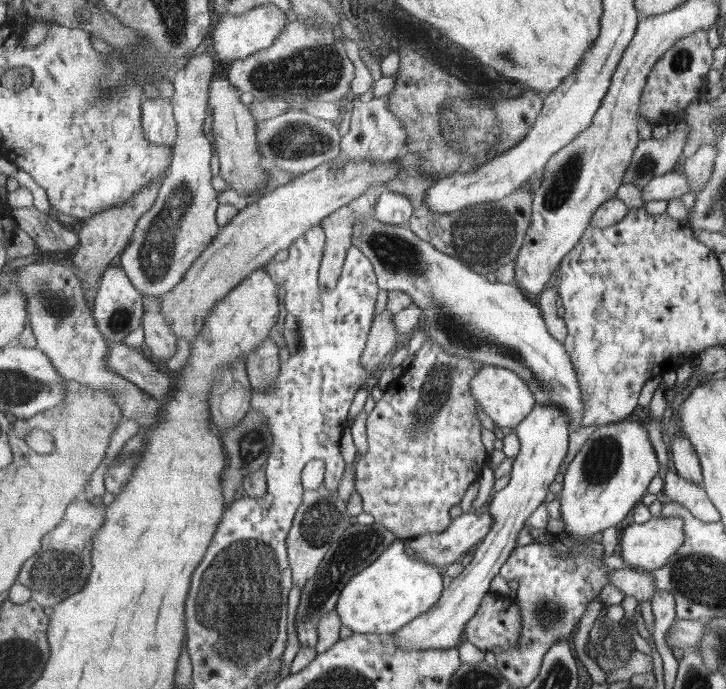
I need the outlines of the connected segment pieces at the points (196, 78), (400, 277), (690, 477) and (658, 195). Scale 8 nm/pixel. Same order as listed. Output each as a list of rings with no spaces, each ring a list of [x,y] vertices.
[[[210,47],[192,57],[176,72],[173,79],[175,95],[173,106],[178,122],[178,138],[175,154],[169,172],[159,189],[159,197],[153,206],[141,217],[132,242],[119,256],[118,263],[130,276],[131,282],[144,295],[161,298],[175,289],[191,270],[191,265],[211,246],[219,234],[217,224],[217,190],[213,188],[211,156],[213,145],[205,137],[205,119],[208,112],[210,85],[213,70],[217,66],[216,53]]]
[[[375,217],[354,222],[353,244],[374,264],[381,289],[387,292],[401,290],[413,297],[413,302],[424,310],[422,327],[428,330],[439,345],[443,345],[445,351],[457,357],[483,361],[485,365],[511,369],[526,380],[536,403],[557,403],[565,407],[574,418],[571,431],[583,428],[580,425],[585,414],[585,398],[579,386],[575,364],[565,344],[549,334],[539,307],[529,302],[515,283],[491,282],[487,276],[475,272],[462,260],[441,251],[431,241],[423,240],[406,225],[384,224]]]
[[[681,429],[679,436],[674,436],[670,444],[671,455],[673,455],[672,462],[675,466],[675,471],[686,482],[693,482],[702,486],[702,476],[698,464],[698,457],[694,452],[693,446],[689,443],[689,439],[682,434]]]
[[[673,170],[651,180],[647,183],[647,186],[642,188],[642,206],[645,206],[645,203],[649,200],[670,201],[689,193],[691,193],[691,185],[689,185],[687,177]]]

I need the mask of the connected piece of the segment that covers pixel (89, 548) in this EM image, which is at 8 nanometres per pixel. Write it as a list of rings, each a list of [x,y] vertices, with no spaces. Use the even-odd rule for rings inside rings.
[[[79,497],[69,506],[62,522],[43,537],[41,551],[23,566],[17,579],[17,582],[23,582],[27,588],[31,588],[32,600],[37,600],[44,607],[53,608],[85,588],[94,568],[93,536],[105,524],[105,510]]]

